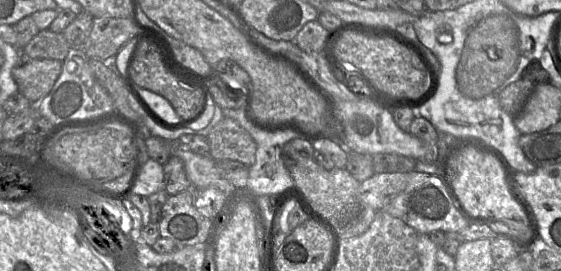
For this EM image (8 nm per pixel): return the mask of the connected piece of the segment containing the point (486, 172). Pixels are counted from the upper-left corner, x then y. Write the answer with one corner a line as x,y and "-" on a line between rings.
466,147
450,161
450,168
454,171
452,183
455,193
471,215
508,222
522,244
527,247
532,245
535,233
530,218
516,198
507,174
493,156

